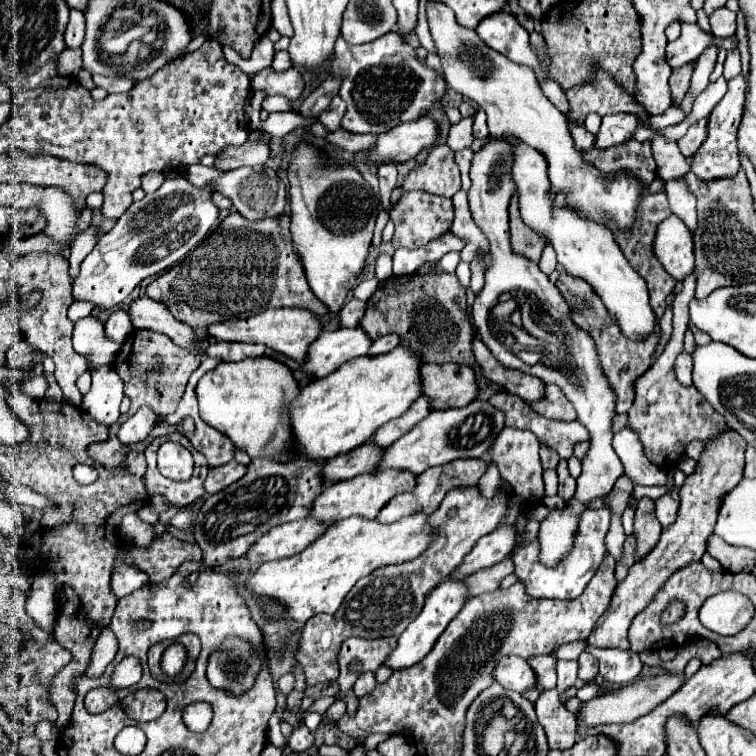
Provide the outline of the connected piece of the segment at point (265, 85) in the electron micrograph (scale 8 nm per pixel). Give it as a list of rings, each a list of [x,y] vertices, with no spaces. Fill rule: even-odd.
[[[268,67],[252,77],[252,89],[262,89],[266,95],[284,95],[290,101],[296,101],[304,91],[304,79],[296,69],[276,73]]]

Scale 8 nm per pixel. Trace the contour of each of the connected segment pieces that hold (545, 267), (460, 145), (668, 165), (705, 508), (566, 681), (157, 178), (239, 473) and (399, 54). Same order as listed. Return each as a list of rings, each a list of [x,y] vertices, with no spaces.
[[[546,244],[542,252],[541,259],[538,263],[540,270],[546,275],[550,275],[556,270],[557,263],[556,254],[553,247]]]
[[[474,116],[461,119],[451,126],[448,134],[447,145],[453,152],[461,151],[470,147],[473,140],[472,125]]]
[[[653,128],[650,129],[655,131],[651,140],[651,148],[654,159],[656,159],[656,165],[658,165],[658,175],[664,181],[680,177],[680,175],[686,175],[690,171],[690,165],[684,159],[684,155],[680,153],[678,145],[674,141],[666,139],[659,131]]]
[[[734,431],[718,435],[718,439],[712,439],[706,443],[704,453],[700,455],[696,473],[686,479],[686,483],[680,487],[680,509],[678,509],[678,519],[662,529],[662,537],[658,545],[638,563],[634,563],[628,571],[628,577],[616,587],[610,607],[604,613],[604,619],[592,629],[592,635],[588,637],[590,645],[596,647],[618,647],[618,649],[628,649],[628,627],[648,603],[656,595],[656,591],[666,583],[666,579],[690,565],[692,561],[700,561],[700,557],[706,553],[706,541],[714,531],[718,511],[720,511],[720,501],[724,499],[726,491],[732,491],[742,479],[744,471],[744,451],[746,451],[746,441],[736,435]]]
[[[558,661],[558,691],[562,693],[564,689],[572,687],[574,681],[578,679],[578,661]]]
[[[151,171],[142,176],[141,188],[145,193],[153,193],[165,181],[165,175],[162,172]]]
[[[230,461],[226,465],[220,465],[220,467],[212,467],[208,477],[206,477],[206,491],[208,493],[216,493],[216,491],[222,491],[224,487],[236,483],[238,479],[242,479],[246,475],[246,465],[240,465],[238,461]]]
[[[394,31],[364,45],[348,45],[340,37],[326,71],[342,77],[340,97],[348,105],[342,127],[352,133],[382,133],[404,121],[414,121],[446,93],[444,79],[422,65],[416,59],[416,51]]]

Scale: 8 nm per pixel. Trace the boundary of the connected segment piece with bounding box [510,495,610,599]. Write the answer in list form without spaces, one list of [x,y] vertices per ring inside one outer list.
[[[558,495],[556,497],[546,497],[546,499],[536,501],[536,503],[526,503],[524,511],[516,519],[516,545],[514,545],[512,553],[510,553],[510,559],[514,561],[514,575],[524,585],[526,593],[530,597],[534,597],[534,599],[576,599],[578,595],[582,595],[584,587],[594,577],[600,561],[606,555],[604,537],[606,537],[608,525],[610,525],[610,511],[606,507],[602,507],[602,509],[588,509],[580,517],[580,523],[578,523],[578,529],[576,529],[576,543],[574,543],[572,551],[568,553],[568,559],[560,561],[556,567],[544,567],[540,563],[540,545],[538,545],[538,539],[534,539],[530,543],[524,543],[522,541],[522,533],[524,533],[526,523],[530,519],[542,521],[542,519],[548,517],[548,513],[552,509],[560,509],[560,507],[566,507],[564,499],[560,499]]]

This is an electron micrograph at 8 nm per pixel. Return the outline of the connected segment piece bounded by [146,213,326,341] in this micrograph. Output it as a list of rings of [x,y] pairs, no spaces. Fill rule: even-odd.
[[[230,213],[190,255],[186,255],[176,267],[168,269],[164,275],[154,279],[146,287],[146,295],[150,299],[162,301],[180,323],[186,323],[196,331],[200,341],[208,339],[208,325],[226,319],[252,317],[268,307],[300,307],[320,317],[326,315],[326,305],[320,305],[320,301],[312,293],[300,257],[296,257],[294,253],[290,235],[290,215],[286,213],[276,219],[260,221],[248,221],[240,213]]]

